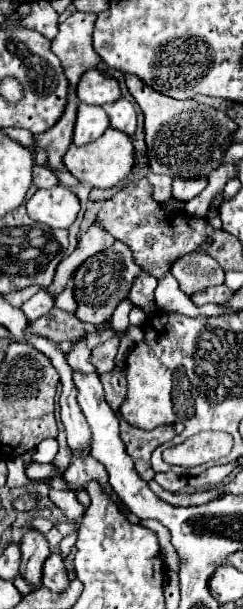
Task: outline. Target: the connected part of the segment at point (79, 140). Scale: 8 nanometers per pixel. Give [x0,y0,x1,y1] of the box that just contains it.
[74,103,110,145]

